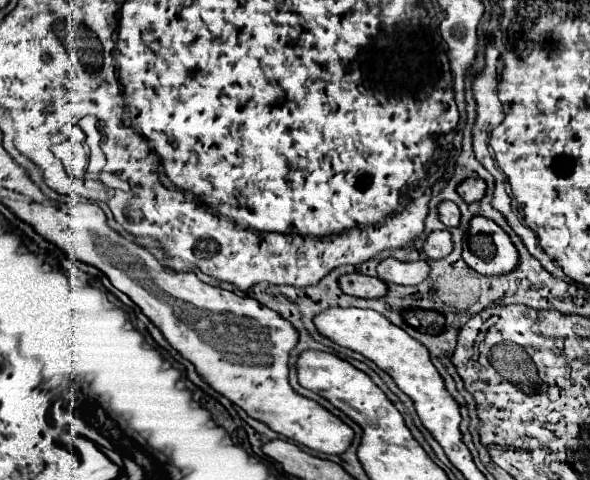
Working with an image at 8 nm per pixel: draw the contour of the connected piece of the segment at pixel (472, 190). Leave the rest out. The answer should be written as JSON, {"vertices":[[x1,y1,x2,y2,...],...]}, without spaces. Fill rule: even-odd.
{"vertices":[[470,177,470,179,464,179,458,187,456,187,456,193,466,199,466,203,476,203,484,197,484,191,486,191,486,183,482,179,476,179,476,177]]}

